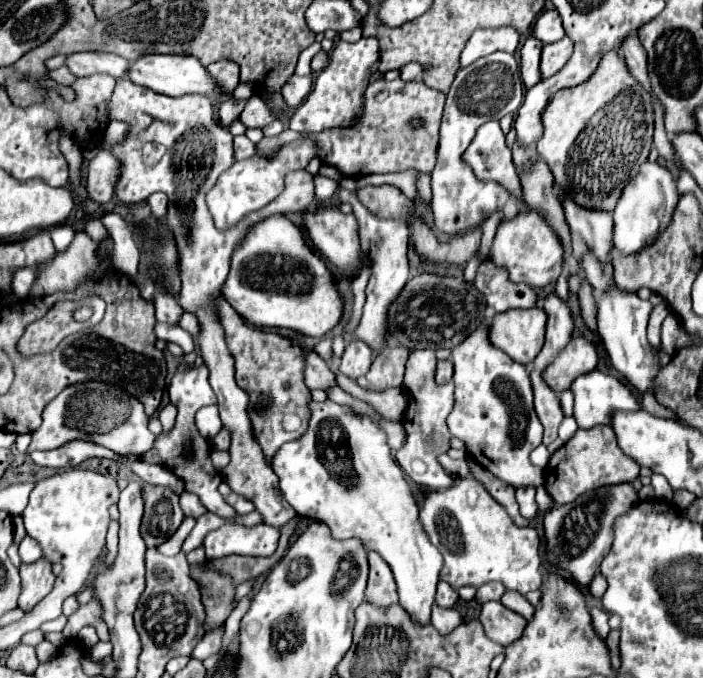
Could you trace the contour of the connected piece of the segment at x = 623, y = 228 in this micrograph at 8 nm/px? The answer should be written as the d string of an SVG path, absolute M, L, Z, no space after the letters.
M646 161L642 165L642 169L638 171L638 175L634 179L628 181L628 185L624 187L618 205L612 213L614 219L614 247L622 253L622 255L632 255L638 253L640 249L644 249L646 245L650 245L654 241L654 237L660 233L662 221L672 215L670 211L674 211L674 205L678 201L678 191L676 191L676 181L670 175L670 171L658 163L650 163Z

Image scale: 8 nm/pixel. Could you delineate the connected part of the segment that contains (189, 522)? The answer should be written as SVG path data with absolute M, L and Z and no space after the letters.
M186 517L186 519L182 521L182 525L178 527L178 531L176 531L166 543L162 543L162 545L158 547L158 553L162 553L162 555L176 555L176 553L180 553L180 547L182 547L182 543L184 543L184 539L188 537L188 533L192 531L194 523L196 523L194 517Z

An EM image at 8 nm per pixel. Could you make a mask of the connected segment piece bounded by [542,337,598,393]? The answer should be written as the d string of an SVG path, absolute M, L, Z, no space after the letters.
M572 337L566 349L554 357L554 361L546 367L546 373L542 373L546 385L554 389L556 393L570 389L572 381L580 373L588 373L596 367L598 353L590 341L584 337Z

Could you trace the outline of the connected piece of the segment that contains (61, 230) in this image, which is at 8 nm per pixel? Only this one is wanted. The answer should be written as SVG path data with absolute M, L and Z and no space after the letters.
M66 225L54 227L50 231L50 235L52 235L52 241L56 245L56 251L64 251L72 243L72 239L74 239L74 231L70 227L66 227Z

